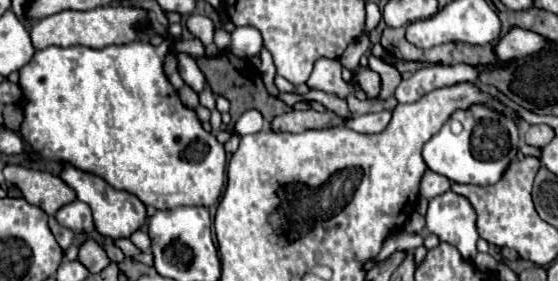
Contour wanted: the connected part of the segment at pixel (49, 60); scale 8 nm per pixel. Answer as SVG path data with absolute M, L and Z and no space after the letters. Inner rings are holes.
M166 38L161 46L151 46L147 40L133 40L129 44L111 44L105 48L87 48L87 46L69 46L69 48L59 48L59 46L49 46L45 50L39 50L33 54L33 58L19 68L19 86L23 90L23 124L21 124L21 136L23 140L41 156L61 162L61 164L71 164L83 172L101 176L107 184L111 184L117 190L125 190L135 194L145 206L155 206L157 210L167 210L167 208L177 208L177 206L213 206L217 204L221 192L223 192L223 184L225 184L225 170L227 170L227 156L223 150L223 144L217 142L217 138L203 130L195 110L187 108L181 104L177 90L173 88L173 84L169 82L163 64L165 64L165 55L169 49L171 39Z

